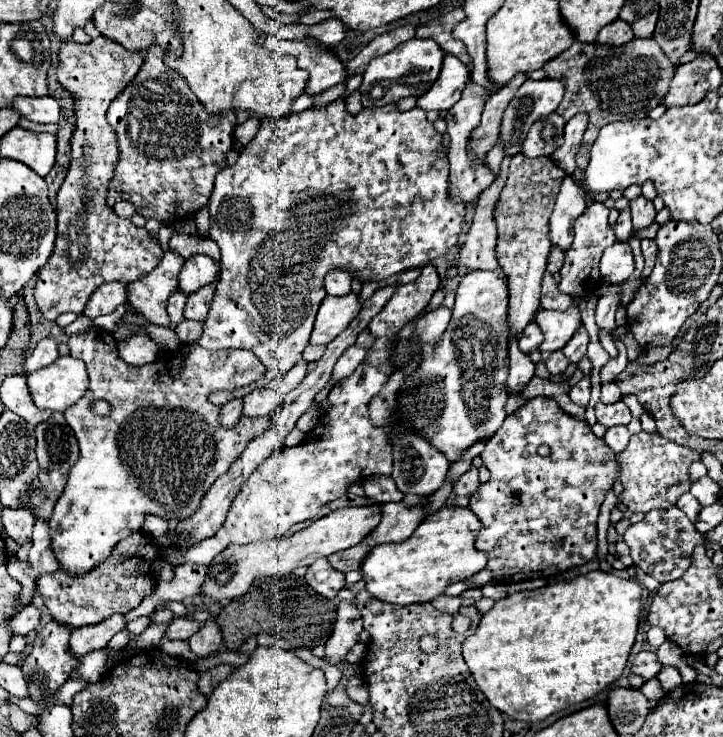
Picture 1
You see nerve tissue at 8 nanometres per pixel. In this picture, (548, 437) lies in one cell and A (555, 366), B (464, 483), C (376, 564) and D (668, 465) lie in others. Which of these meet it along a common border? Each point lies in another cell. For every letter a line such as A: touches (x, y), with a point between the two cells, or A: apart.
A: apart
B: touches (475, 490)
C: touches (476, 535)
D: touches (617, 465)

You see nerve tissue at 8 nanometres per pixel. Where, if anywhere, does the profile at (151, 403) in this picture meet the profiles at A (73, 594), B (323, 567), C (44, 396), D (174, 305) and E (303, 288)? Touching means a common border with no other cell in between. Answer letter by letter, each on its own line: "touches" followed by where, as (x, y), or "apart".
A: touches (101, 560)
B: apart
C: touches (88, 380)
D: apart
E: touches (235, 348)

